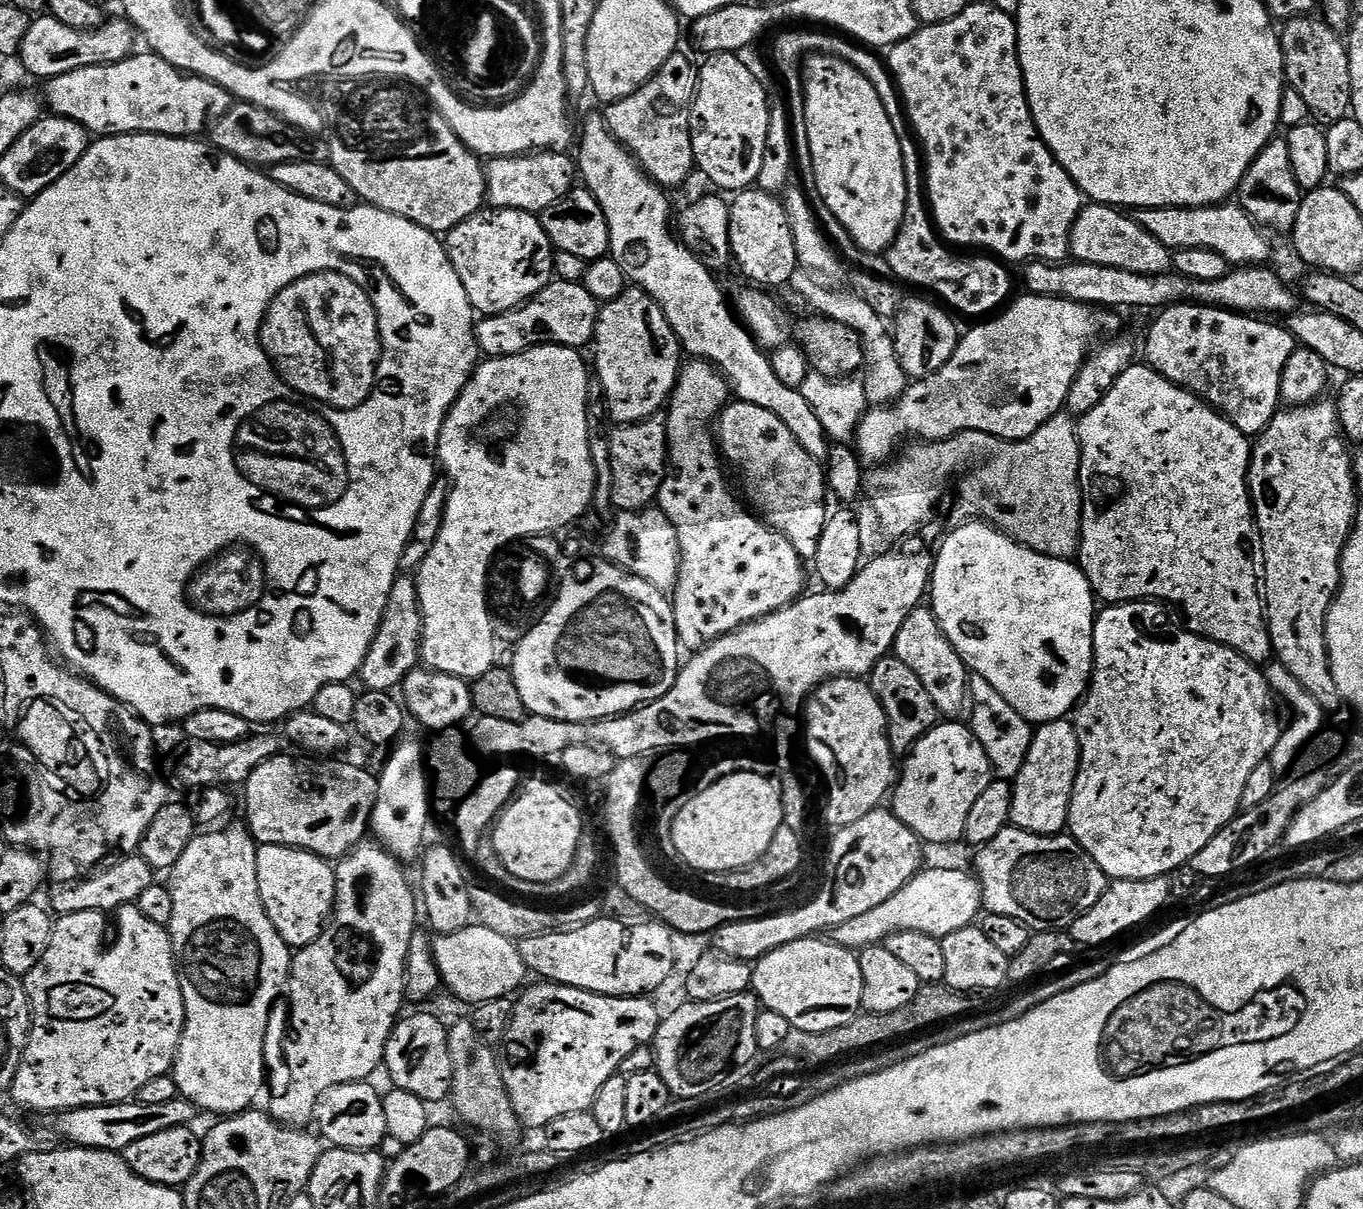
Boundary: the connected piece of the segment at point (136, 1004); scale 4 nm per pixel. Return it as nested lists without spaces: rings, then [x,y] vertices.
[[[135,906],[116,909],[114,915],[103,912],[75,912],[61,916],[53,923],[52,937],[42,954],[42,958],[22,983],[28,991],[28,1004],[32,1008],[32,1033],[20,1059],[18,1070],[12,1079],[10,1095],[16,1104],[29,1108],[32,1112],[68,1112],[71,1108],[89,1108],[99,1104],[123,1104],[131,1101],[146,1082],[159,1076],[167,1076],[176,1063],[176,1051],[184,1029],[184,999],[182,986],[176,973],[176,959],[172,953],[172,937],[169,929],[158,922],[150,922]]]

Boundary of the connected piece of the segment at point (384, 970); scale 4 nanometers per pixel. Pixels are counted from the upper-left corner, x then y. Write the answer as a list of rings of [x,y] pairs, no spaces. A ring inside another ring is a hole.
[[[363,840],[357,844],[345,857],[341,857],[335,865],[336,874],[336,907],[332,909],[330,926],[325,927],[314,942],[310,942],[305,948],[299,949],[292,958],[292,970],[290,979],[286,985],[287,995],[292,995],[292,1033],[284,1040],[284,1060],[288,1063],[288,1089],[273,1102],[270,1112],[275,1119],[285,1125],[292,1126],[297,1123],[296,1112],[304,1108],[308,1118],[315,1117],[316,1106],[320,1098],[325,1096],[334,1086],[343,1084],[355,1084],[367,1081],[384,1063],[384,1051],[388,1045],[390,1034],[395,1030],[398,1017],[401,1015],[400,1007],[406,1004],[406,993],[404,990],[404,963],[406,962],[406,950],[410,946],[412,933],[417,931],[416,916],[418,920],[418,896],[408,882],[408,876],[404,873],[403,863],[395,856],[389,854],[380,844],[374,840]]]

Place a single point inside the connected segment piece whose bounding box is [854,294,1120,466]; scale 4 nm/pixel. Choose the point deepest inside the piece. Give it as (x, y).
(1007, 377)

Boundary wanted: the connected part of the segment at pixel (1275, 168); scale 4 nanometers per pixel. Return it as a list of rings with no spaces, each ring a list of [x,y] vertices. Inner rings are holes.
[[[1274,138],[1254,158],[1254,162],[1246,170],[1238,189],[1238,203],[1250,214],[1255,224],[1269,233],[1291,233],[1294,222],[1298,222],[1298,210],[1302,206],[1305,193],[1298,186],[1298,178],[1294,178],[1294,170],[1290,166],[1290,146],[1287,139]]]

